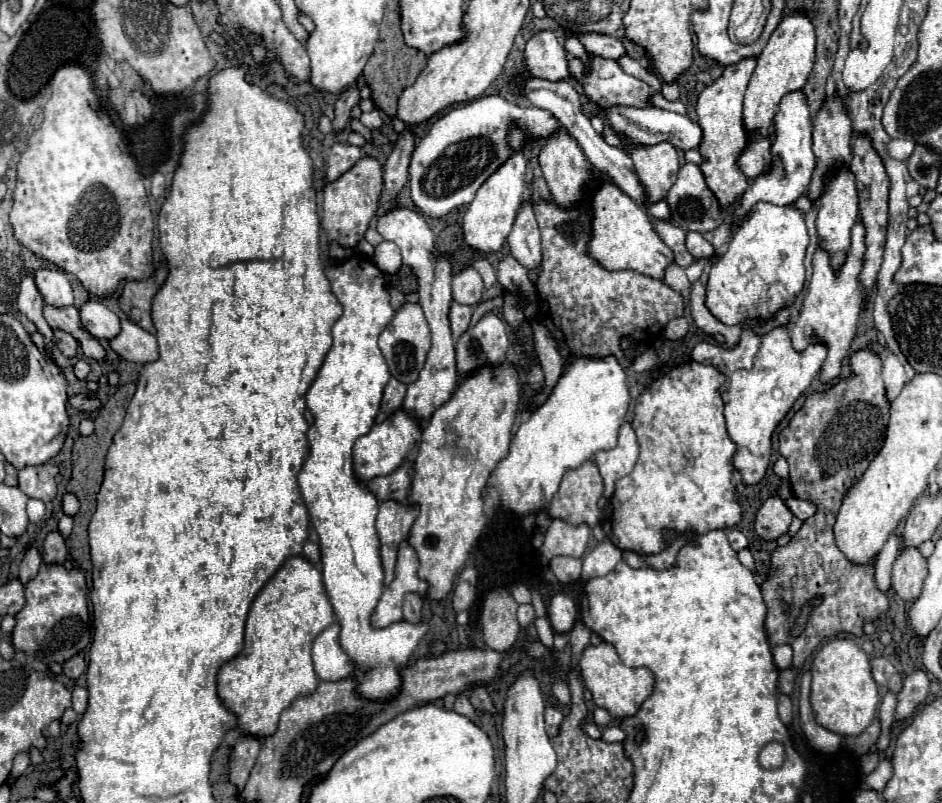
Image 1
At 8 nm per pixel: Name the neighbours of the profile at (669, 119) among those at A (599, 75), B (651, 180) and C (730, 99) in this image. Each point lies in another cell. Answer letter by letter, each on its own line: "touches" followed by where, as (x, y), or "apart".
A: touches (628, 106)
B: touches (661, 142)
C: touches (702, 132)

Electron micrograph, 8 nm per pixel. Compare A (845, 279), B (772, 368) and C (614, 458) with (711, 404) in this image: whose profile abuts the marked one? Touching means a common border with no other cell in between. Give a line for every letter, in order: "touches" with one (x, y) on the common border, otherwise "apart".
A: apart
B: touches (729, 435)
C: touches (633, 465)

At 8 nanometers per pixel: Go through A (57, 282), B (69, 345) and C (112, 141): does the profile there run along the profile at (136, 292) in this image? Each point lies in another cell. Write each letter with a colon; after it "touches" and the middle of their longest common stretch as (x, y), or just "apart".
A: apart
B: apart
C: touches (143, 279)

